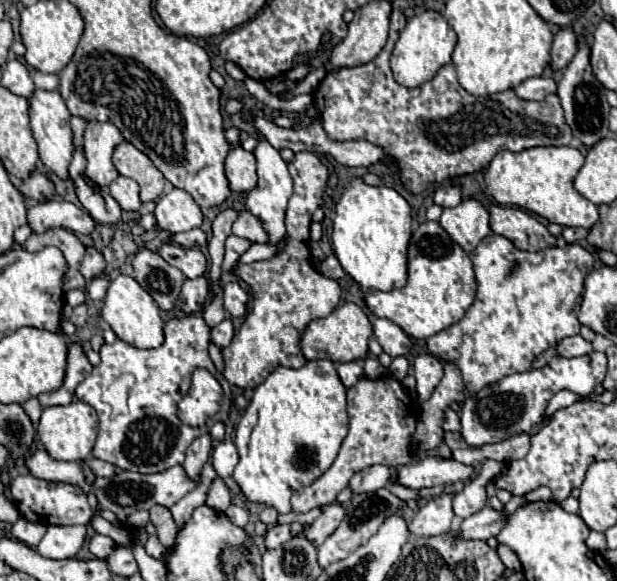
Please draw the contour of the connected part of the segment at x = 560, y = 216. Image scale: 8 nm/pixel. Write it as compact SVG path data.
M531 147L519 153L499 151L485 169L485 183L499 205L519 205L545 217L549 223L591 229L599 221L597 205L573 187L573 179L583 163L585 157L573 147Z

